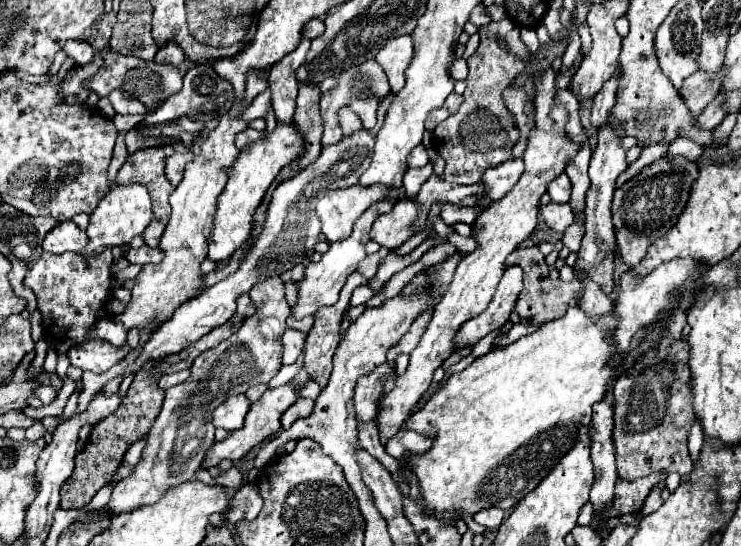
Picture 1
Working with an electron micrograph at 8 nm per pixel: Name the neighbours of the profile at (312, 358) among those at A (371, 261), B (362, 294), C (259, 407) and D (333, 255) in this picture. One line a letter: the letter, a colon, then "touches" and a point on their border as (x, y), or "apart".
A: touches (362, 274)
B: touches (353, 291)
C: touches (306, 372)
D: touches (338, 296)

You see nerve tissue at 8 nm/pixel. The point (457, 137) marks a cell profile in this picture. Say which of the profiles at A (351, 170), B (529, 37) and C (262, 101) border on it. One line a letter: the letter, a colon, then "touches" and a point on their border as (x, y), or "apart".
A: apart
B: touches (523, 42)
C: apart

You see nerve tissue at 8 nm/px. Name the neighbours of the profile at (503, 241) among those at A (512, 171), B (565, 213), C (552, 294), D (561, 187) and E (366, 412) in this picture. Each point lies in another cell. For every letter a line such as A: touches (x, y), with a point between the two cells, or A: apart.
A: touches (514, 186)
B: touches (538, 214)
C: touches (508, 256)
D: touches (553, 179)
E: touches (376, 412)

